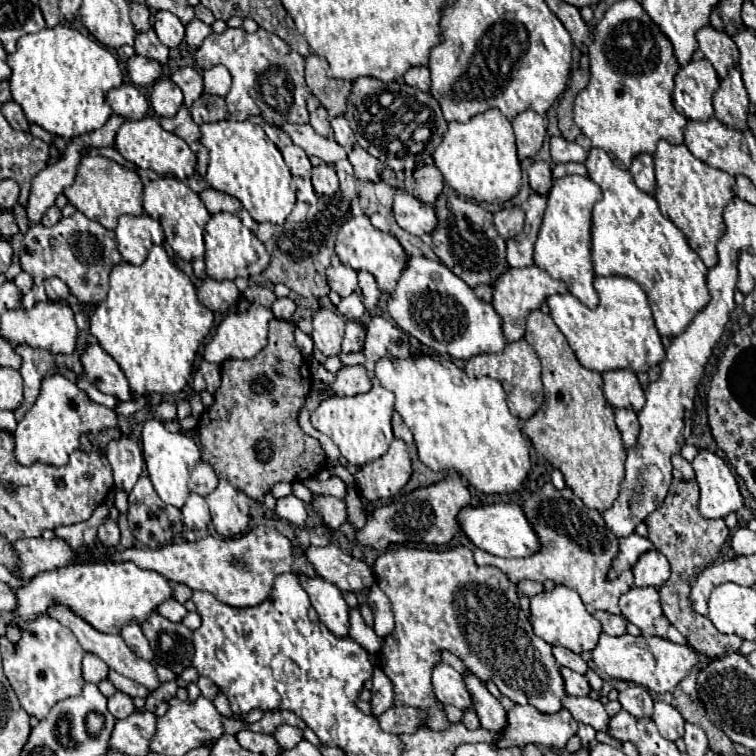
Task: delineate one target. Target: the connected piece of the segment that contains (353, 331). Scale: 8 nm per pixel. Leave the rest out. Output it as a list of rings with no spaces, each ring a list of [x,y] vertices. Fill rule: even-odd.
[[[348,321],[346,323],[346,335],[342,341],[342,353],[352,353],[352,351],[360,351],[366,339],[366,329],[362,323],[358,321]]]

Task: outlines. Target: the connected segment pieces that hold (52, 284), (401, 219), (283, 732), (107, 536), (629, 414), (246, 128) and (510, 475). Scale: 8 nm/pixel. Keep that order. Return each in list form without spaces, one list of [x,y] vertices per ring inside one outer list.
[[[50,277],[50,279],[46,281],[46,293],[48,293],[48,297],[50,297],[52,301],[60,301],[60,299],[66,299],[66,297],[70,295],[70,289],[68,289],[68,285],[66,285],[62,279]]]
[[[404,189],[396,191],[394,217],[396,217],[396,223],[404,231],[418,235],[418,237],[430,235],[438,225],[438,217],[436,217],[434,207],[418,201],[410,193],[406,193]]]
[[[280,725],[280,727],[276,727],[274,737],[278,739],[282,749],[292,749],[294,745],[298,745],[304,739],[304,731],[298,727],[292,727],[292,725]]]
[[[108,519],[104,525],[98,527],[98,543],[100,545],[112,547],[112,545],[118,545],[118,541],[120,541],[120,529],[112,519]]]
[[[616,409],[616,427],[622,433],[624,447],[626,449],[634,447],[634,441],[638,439],[638,433],[640,433],[636,413],[632,409]]]
[[[216,121],[200,125],[202,143],[210,151],[210,163],[206,181],[212,189],[236,197],[254,221],[262,223],[284,223],[296,203],[296,189],[292,175],[278,147],[268,139],[260,125],[250,121]]]
[[[430,357],[410,359],[380,359],[376,363],[376,377],[380,385],[396,395],[396,411],[410,427],[418,457],[432,471],[456,471],[468,479],[480,493],[512,493],[522,487],[530,473],[530,449],[520,431],[520,419],[508,411],[506,393],[502,385],[490,377],[470,379],[454,363],[438,363]]]

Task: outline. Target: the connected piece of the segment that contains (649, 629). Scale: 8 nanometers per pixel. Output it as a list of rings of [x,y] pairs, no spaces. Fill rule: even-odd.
[[[632,587],[620,597],[620,611],[628,623],[634,623],[642,635],[654,635],[654,619],[662,617],[656,587]]]

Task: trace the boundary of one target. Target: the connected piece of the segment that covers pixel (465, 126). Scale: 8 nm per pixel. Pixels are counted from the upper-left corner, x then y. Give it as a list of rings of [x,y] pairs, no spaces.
[[[488,109],[468,123],[450,123],[432,157],[444,175],[444,181],[462,197],[478,203],[504,203],[520,191],[522,171],[516,157],[514,131],[510,121],[498,109]]]

